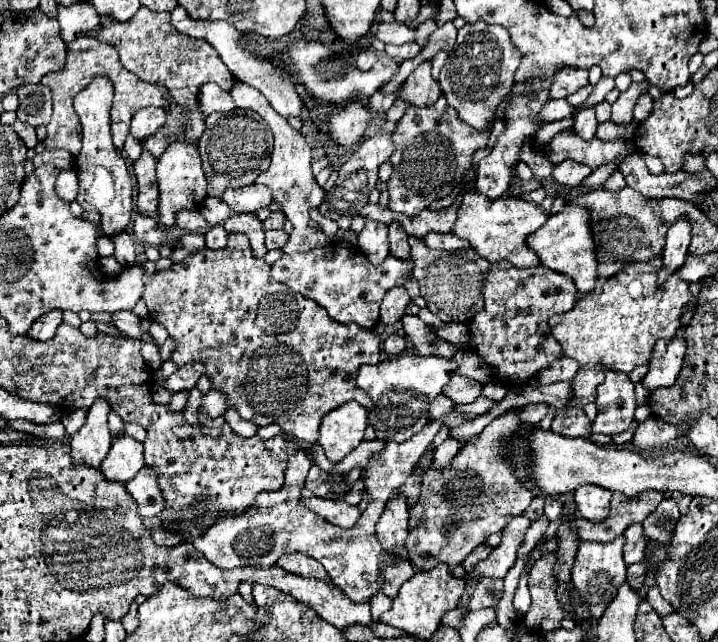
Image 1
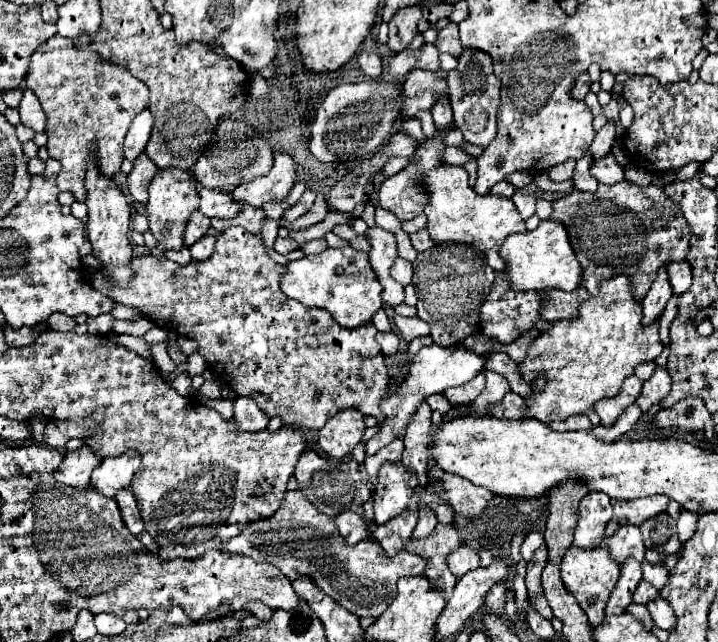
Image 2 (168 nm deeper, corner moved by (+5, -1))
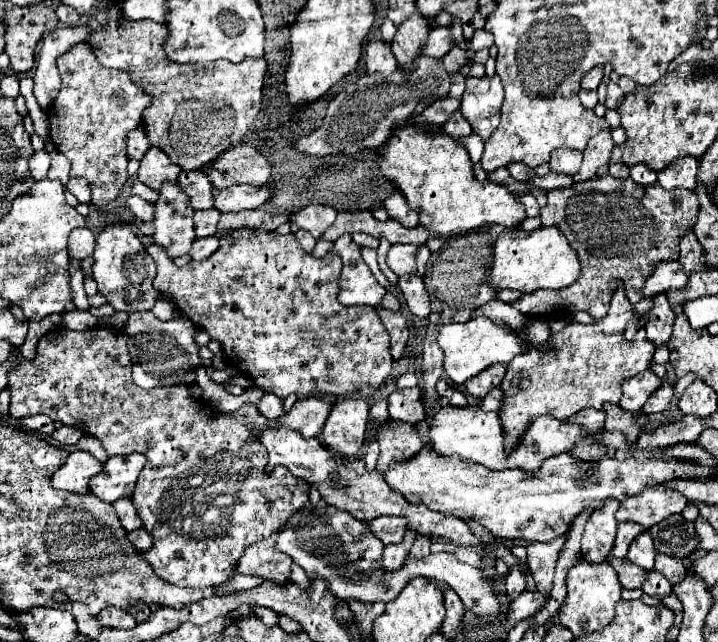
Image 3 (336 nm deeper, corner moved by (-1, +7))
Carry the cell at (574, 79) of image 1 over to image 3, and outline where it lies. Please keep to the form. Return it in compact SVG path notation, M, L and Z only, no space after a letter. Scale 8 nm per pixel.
M595 66L595 68L591 68L591 70L583 76L581 88L585 88L585 90L597 90L597 86L601 84L601 78L603 78L603 66Z

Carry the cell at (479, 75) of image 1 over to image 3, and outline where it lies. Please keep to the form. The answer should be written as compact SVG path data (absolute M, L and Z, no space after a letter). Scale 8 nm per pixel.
M497 74L493 76L467 76L465 80L465 94L461 98L461 114L471 124L473 132L487 140L497 124L499 124L499 110L503 104L503 86Z

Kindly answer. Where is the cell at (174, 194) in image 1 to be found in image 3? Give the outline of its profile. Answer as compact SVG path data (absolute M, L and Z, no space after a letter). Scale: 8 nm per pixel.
M165 182L165 184L161 184L159 200L153 206L155 206L155 218L153 218L155 234L153 234L153 242L163 246L171 258L187 254L191 250L191 242L195 240L195 232L193 232L193 212L195 210L191 206L189 196L179 186L179 182Z

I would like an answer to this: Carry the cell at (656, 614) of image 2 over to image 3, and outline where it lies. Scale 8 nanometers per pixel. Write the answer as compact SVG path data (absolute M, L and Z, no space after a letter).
M649 570L647 584L643 584L641 590L643 590L645 594L649 594L649 596L663 598L663 596L669 596L669 594L673 592L673 586L671 586L671 582L669 582L663 574L659 574L659 572L655 572L655 570Z

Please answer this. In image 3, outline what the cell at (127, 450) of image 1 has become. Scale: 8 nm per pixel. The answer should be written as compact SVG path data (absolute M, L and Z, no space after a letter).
M143 454L109 456L109 460L103 464L103 470L89 480L89 488L97 498L113 504L123 496L131 496L135 480L145 464L147 456Z

